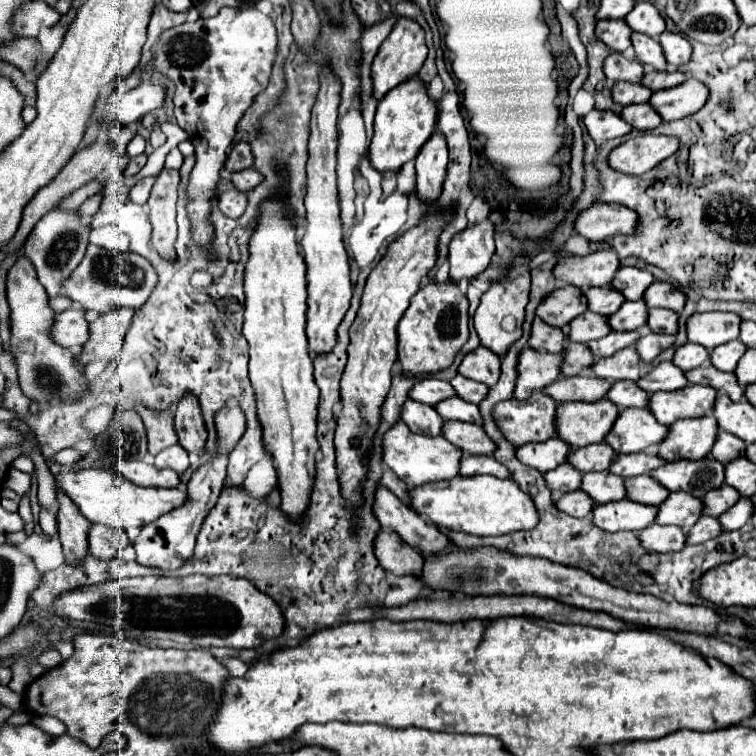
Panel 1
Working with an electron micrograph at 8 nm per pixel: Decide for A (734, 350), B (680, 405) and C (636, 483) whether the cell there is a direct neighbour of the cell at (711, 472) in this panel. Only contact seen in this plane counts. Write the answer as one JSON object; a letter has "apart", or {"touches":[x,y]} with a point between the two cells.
{"A":"apart","B":"apart","C":{"touches":[659,483]}}

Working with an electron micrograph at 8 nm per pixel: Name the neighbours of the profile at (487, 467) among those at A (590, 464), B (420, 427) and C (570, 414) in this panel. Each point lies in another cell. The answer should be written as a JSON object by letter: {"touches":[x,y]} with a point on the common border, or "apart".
{"A":"apart","B":"apart","C":"apart"}

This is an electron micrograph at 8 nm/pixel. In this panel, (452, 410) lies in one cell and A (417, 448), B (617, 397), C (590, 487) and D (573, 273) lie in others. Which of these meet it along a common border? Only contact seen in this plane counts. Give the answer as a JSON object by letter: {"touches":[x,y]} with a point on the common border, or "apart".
{"A":"apart","B":"apart","C":"apart","D":"apart"}

